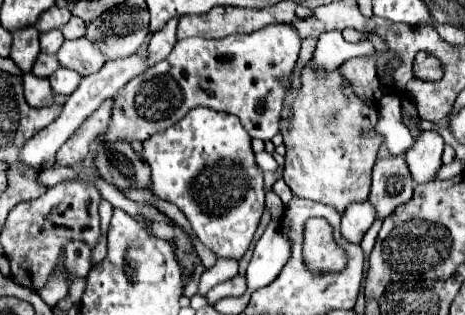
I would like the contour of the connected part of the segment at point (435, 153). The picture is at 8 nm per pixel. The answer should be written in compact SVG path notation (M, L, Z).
M425 131L417 139L417 143L405 153L405 161L409 165L411 177L415 183L435 181L443 161L443 139L435 131Z

